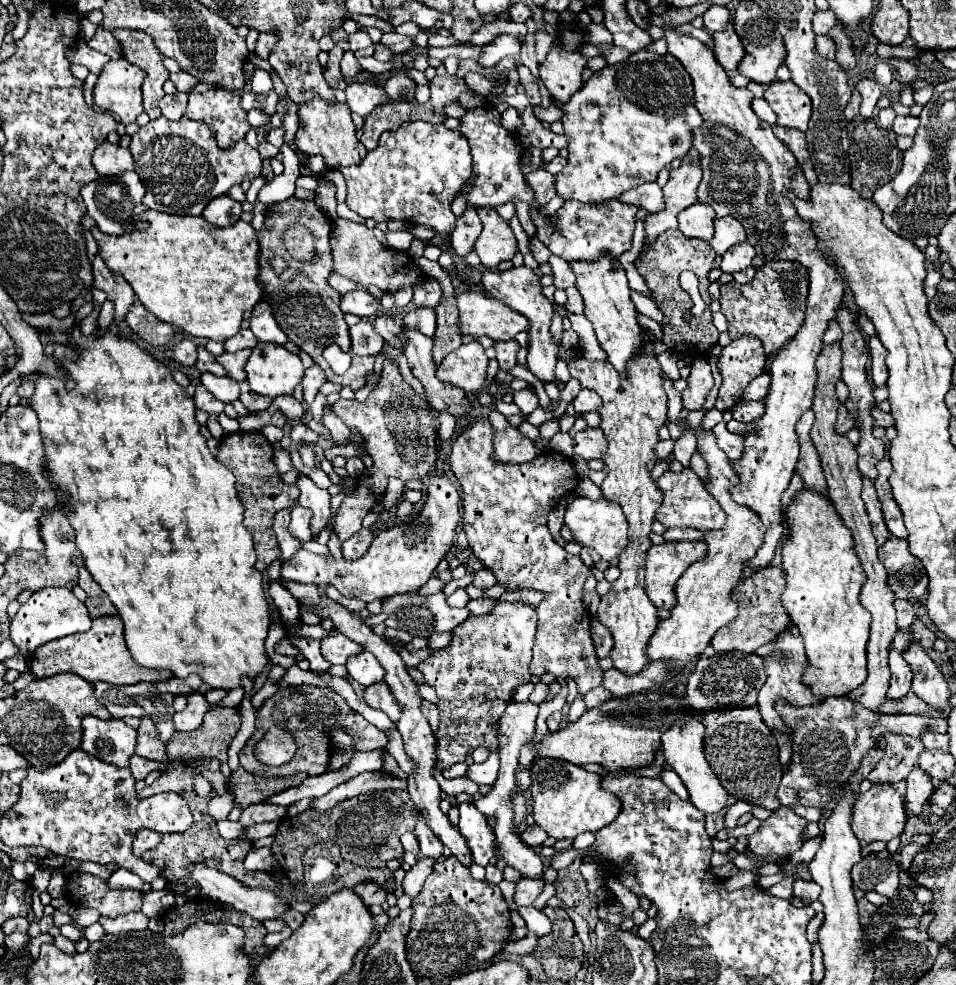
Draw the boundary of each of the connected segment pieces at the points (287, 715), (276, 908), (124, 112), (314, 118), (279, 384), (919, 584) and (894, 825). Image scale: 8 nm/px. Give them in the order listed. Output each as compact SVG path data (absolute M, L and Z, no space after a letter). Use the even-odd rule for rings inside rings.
M302 684L278 690L274 696L264 700L256 716L256 732L240 750L240 766L256 776L290 776L298 772L304 772L308 776L324 774L326 760L330 760L330 744L326 740L326 732L334 732L334 728L350 728L350 732L354 732L354 748L358 750L376 750L388 744L386 734L366 722L358 712L354 712L338 692L328 686L320 688ZM270 724L286 724L286 728L294 732L294 744L298 744L294 760L290 764L284 764L282 768L266 768L266 764L258 764L258 760L254 760L254 744L262 740L262 736L270 730Z
M194 866L190 874L200 884L200 896L232 906L240 912L250 914L256 920L278 918L284 910L288 910L286 904L280 904L272 892L246 888L232 876L214 872L214 868Z
M126 58L110 60L94 86L94 104L118 116L120 122L130 124L142 114L142 68L130 64Z
M316 96L314 100L308 100L306 104L298 106L298 120L300 120L300 126L296 132L298 150L302 150L308 156L314 156L314 154L324 156L324 162L330 168L338 168L346 164L350 166L360 162L356 126L350 118L348 102L328 102Z
M258 344L244 368L250 388L270 398L292 394L304 374L300 358L278 344Z
M892 536L884 546L878 548L878 556L888 572L888 584L896 598L918 600L928 590L928 576L922 562L910 554L904 538Z
M878 782L854 802L852 830L862 844L882 840L888 842L902 834L906 824L904 798L892 784Z

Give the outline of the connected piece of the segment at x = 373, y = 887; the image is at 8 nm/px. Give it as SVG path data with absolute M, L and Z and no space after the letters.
M362 883L353 888L367 906L381 905L386 901L386 893L376 883Z

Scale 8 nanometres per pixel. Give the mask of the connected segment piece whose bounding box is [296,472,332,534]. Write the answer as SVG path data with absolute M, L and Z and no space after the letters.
M298 472L296 486L300 490L298 504L304 506L304 508L310 508L314 512L310 526L312 526L312 534L318 534L326 526L326 522L328 522L328 518L332 514L332 510L330 510L330 494L328 494L328 490L318 488L304 472Z

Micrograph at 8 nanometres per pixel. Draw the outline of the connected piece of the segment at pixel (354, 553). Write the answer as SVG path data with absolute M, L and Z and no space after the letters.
M362 528L360 532L356 532L350 540L346 540L346 542L342 544L342 554L344 554L344 558L346 558L346 560L358 560L360 556L366 554L366 550L368 550L370 544L372 544L372 540L374 540L372 530L370 530L370 528Z

